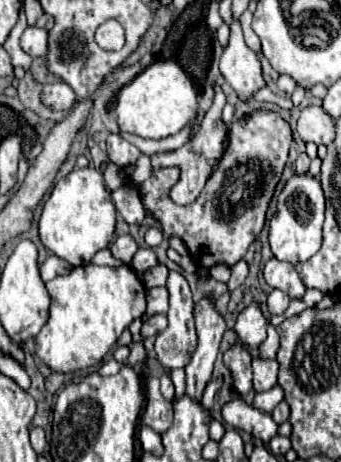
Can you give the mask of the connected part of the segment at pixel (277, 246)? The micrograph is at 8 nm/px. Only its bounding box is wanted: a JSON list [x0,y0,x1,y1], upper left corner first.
[270,176,324,262]

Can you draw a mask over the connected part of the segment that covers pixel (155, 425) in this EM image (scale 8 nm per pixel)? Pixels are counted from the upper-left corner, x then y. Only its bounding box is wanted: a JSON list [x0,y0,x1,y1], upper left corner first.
[142,378,174,434]

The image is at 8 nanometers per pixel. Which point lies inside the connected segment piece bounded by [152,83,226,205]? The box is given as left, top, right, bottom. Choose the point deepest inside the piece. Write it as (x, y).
(197, 157)

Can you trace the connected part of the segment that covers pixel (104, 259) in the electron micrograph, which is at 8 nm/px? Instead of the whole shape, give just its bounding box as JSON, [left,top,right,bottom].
[90,250,122,266]

